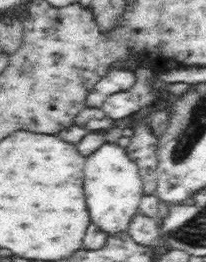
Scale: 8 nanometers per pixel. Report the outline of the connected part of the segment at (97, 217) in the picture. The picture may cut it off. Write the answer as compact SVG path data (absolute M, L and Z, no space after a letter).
M104 143L86 157L84 167L84 195L90 211L90 219L96 229L106 233L107 237L126 233L130 222L139 213L139 205L143 196L143 185L140 180L138 166L132 161L124 148L114 143Z

